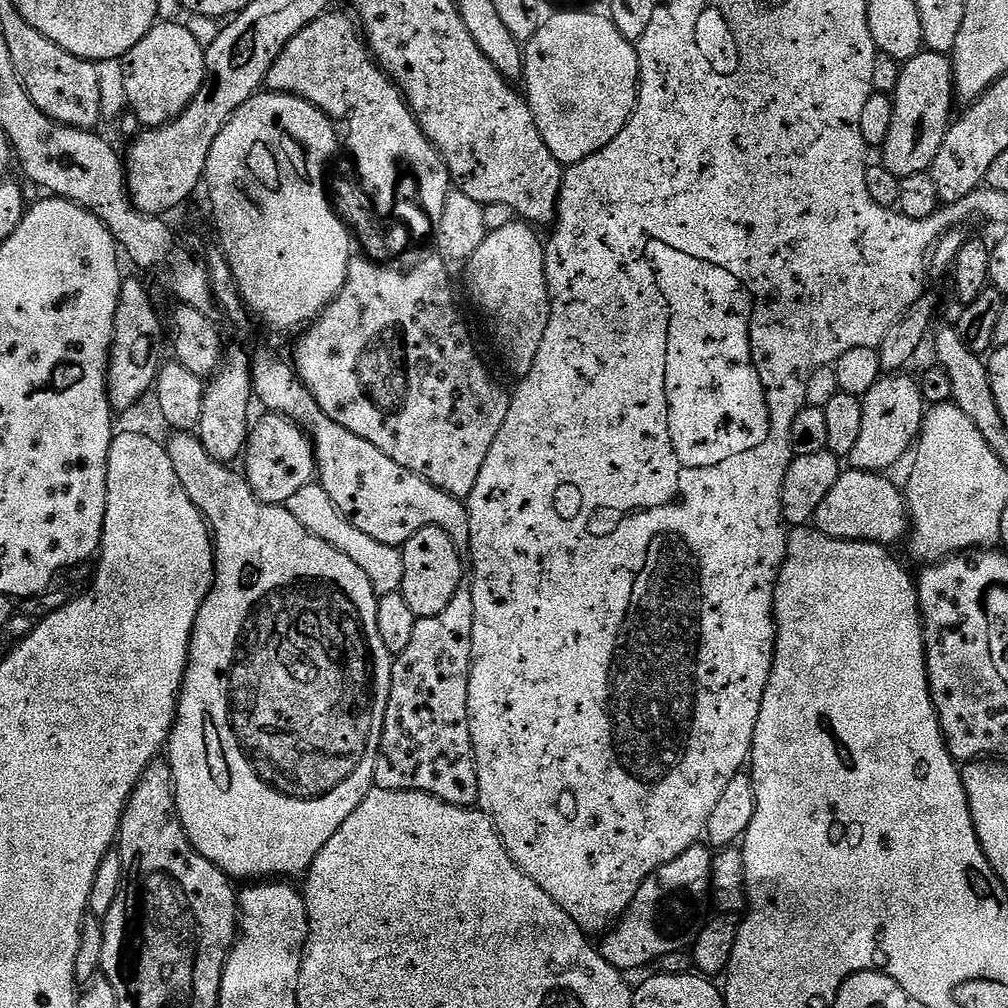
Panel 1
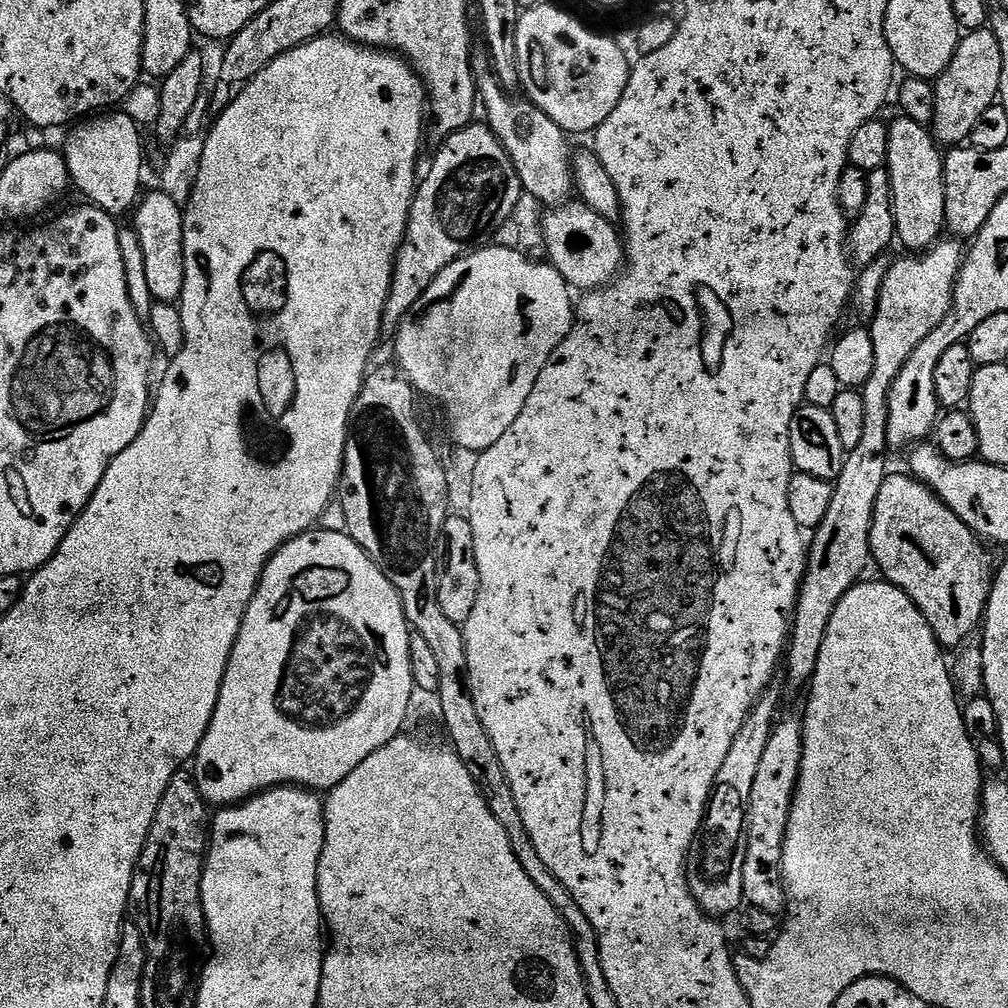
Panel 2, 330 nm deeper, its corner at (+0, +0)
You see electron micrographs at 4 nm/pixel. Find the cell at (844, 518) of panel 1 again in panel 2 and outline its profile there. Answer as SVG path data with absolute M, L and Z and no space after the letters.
M911 474L903 475L888 475L882 482L882 490L878 490L870 530L872 560L875 567L876 564L880 567L879 575L883 579L895 588L901 588L915 602L926 622L930 622L930 630L934 630L934 638L941 648L956 650L969 643L981 627L984 611L988 608L988 596L992 592L992 565L986 560L981 537L971 532L966 522L962 522L950 506L943 504L927 484Z

